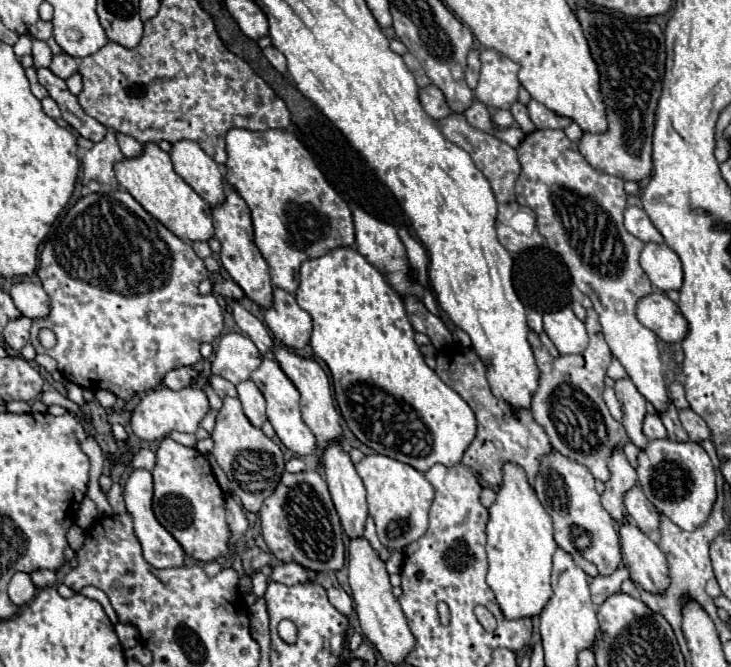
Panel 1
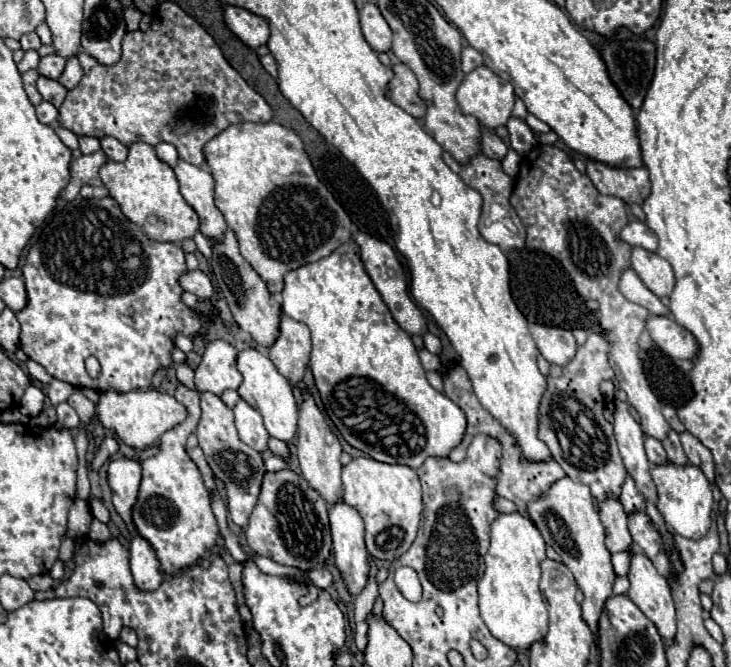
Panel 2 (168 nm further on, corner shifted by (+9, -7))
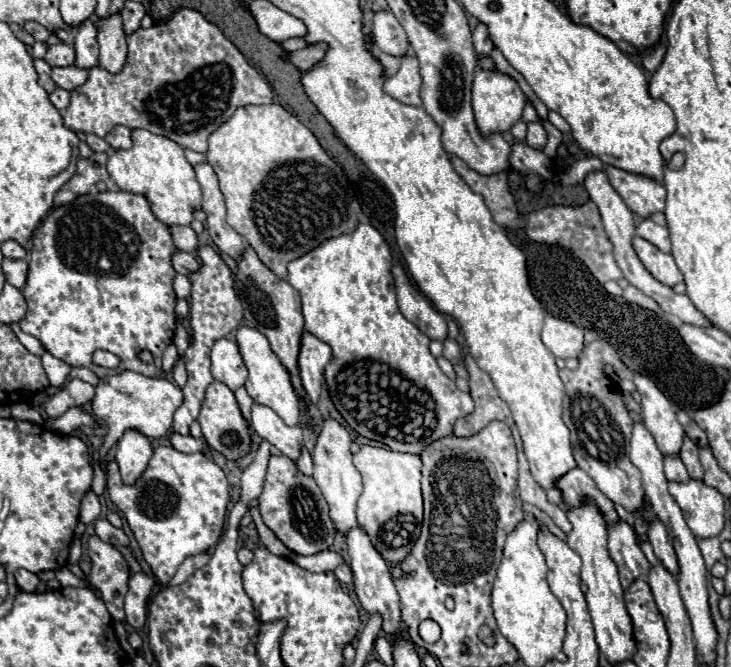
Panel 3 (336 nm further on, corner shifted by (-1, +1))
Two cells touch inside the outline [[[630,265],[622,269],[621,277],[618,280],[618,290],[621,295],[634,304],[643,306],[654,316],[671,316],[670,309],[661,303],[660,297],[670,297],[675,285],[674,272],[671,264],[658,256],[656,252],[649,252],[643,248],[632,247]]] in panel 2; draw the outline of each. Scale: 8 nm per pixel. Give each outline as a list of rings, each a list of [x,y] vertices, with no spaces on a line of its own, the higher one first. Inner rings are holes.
[[[632,247],[629,261],[629,266],[635,270],[639,279],[653,294],[658,297],[670,297],[675,285],[675,279],[673,268],[667,260],[658,256],[656,252]]]
[[[630,266],[622,269],[621,277],[618,280],[618,290],[630,302],[643,306],[643,308],[650,312],[650,315],[671,316],[670,309],[661,303],[660,297],[653,294],[643,284],[643,281],[639,279],[635,270]]]

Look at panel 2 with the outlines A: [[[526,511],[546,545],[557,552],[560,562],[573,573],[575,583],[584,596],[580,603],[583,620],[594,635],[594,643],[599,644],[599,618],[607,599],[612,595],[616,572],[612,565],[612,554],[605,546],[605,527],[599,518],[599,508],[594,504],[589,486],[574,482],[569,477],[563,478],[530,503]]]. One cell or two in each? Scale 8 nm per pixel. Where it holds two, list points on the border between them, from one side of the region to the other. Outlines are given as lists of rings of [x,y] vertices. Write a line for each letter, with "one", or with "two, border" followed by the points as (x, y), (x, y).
A: one

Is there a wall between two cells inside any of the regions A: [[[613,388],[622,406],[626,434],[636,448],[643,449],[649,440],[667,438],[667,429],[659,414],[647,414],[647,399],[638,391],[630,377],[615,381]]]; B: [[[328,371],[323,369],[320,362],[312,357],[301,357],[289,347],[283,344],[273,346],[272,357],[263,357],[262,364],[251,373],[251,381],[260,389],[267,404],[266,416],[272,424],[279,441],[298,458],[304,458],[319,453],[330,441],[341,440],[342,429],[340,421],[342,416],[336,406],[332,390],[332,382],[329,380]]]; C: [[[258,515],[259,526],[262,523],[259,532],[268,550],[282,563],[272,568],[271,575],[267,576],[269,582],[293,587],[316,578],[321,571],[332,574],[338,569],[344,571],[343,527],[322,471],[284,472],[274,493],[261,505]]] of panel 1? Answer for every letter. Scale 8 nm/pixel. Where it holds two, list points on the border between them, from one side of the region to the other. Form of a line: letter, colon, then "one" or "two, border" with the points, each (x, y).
A: two, border (647, 414), (642, 420), (641, 430), (649, 439)
B: two, border (272, 357), (299, 394), (301, 418), (314, 435), (318, 450)
C: two, border (282, 564), (284, 562), (294, 562), (316, 574)

